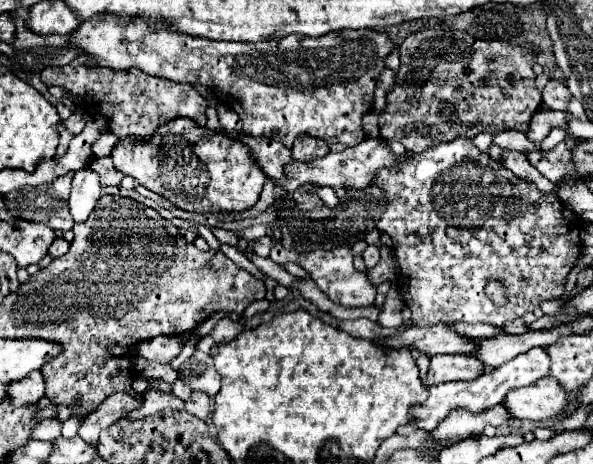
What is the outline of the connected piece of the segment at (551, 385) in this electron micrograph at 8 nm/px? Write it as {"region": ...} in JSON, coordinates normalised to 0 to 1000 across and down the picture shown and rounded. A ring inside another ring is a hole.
{"region":[[[931,810],[912,815],[890,836],[857,845],[850,858],[850,875],[863,897],[904,909],[944,897],[958,866],[958,841],[951,841],[944,823],[931,819]]]}

